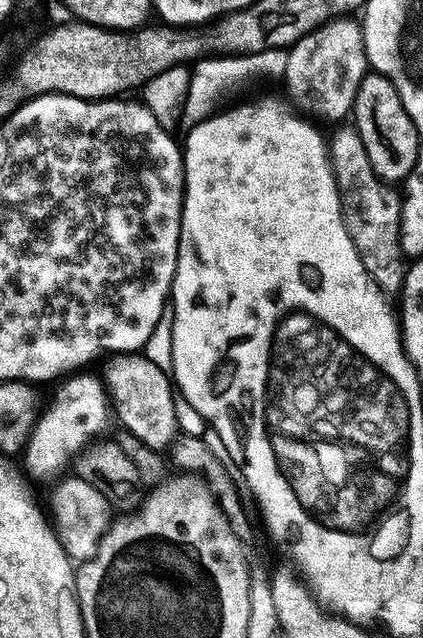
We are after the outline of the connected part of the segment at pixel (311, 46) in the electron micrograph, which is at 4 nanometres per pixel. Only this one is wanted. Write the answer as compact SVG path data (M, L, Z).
M341 17L329 19L292 44L282 83L288 86L289 93L293 95L291 98L297 104L300 102L308 110L317 111L330 119L340 119L351 112L358 87L369 71L361 20L356 17Z

